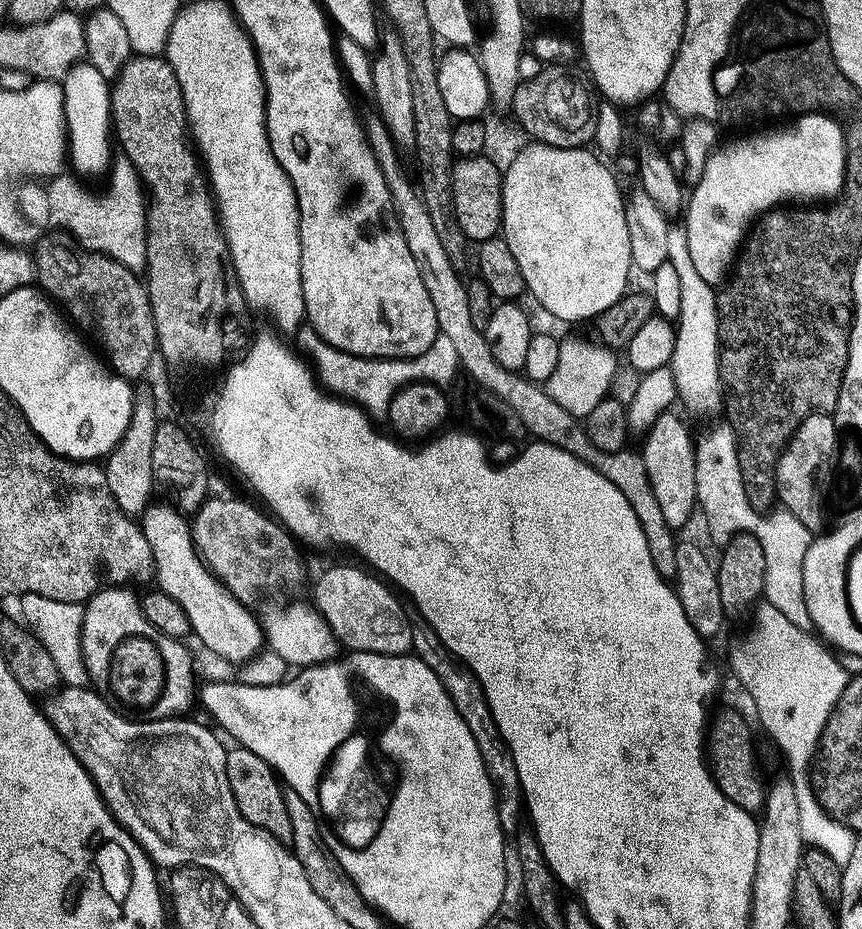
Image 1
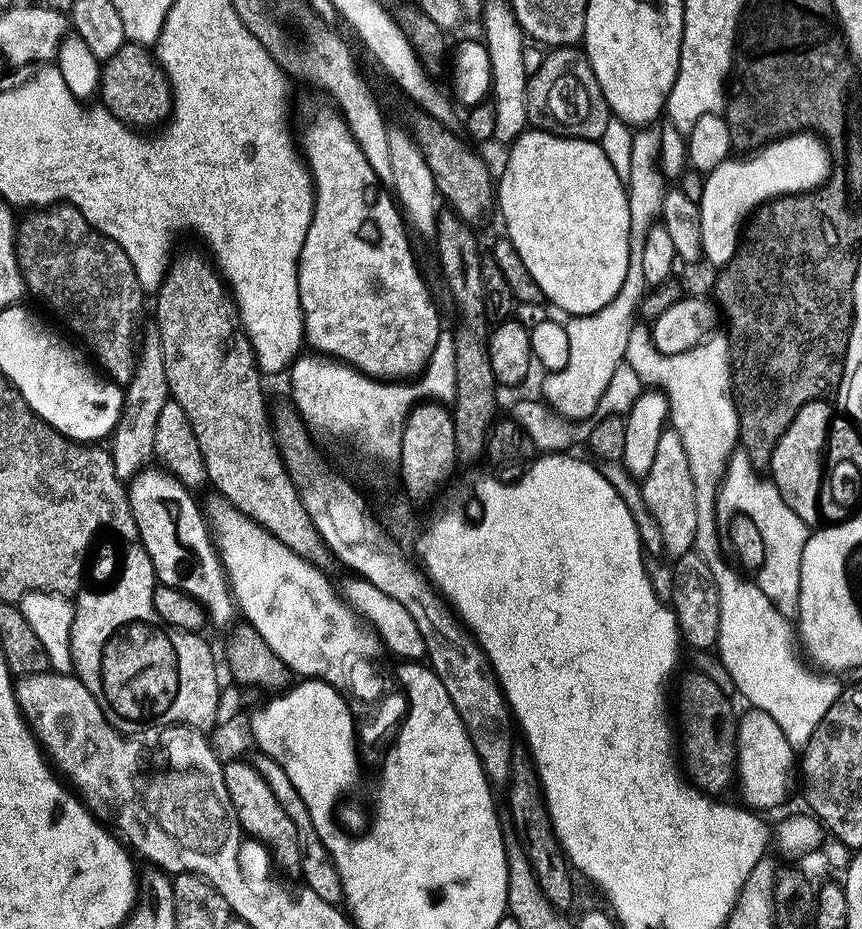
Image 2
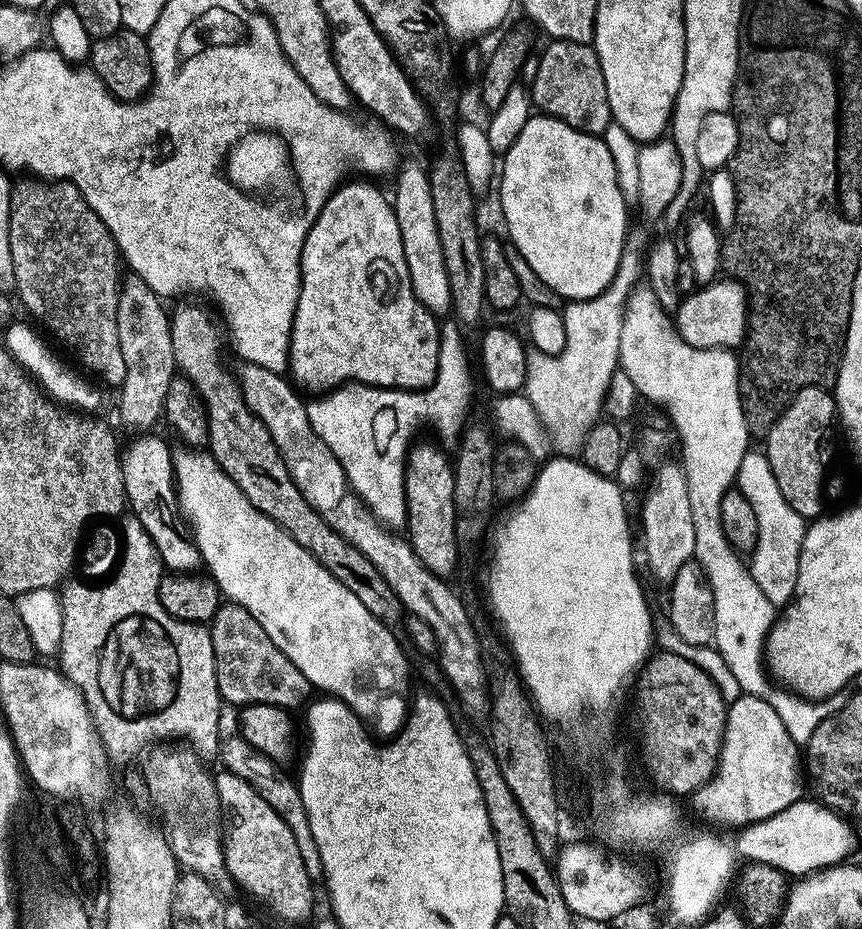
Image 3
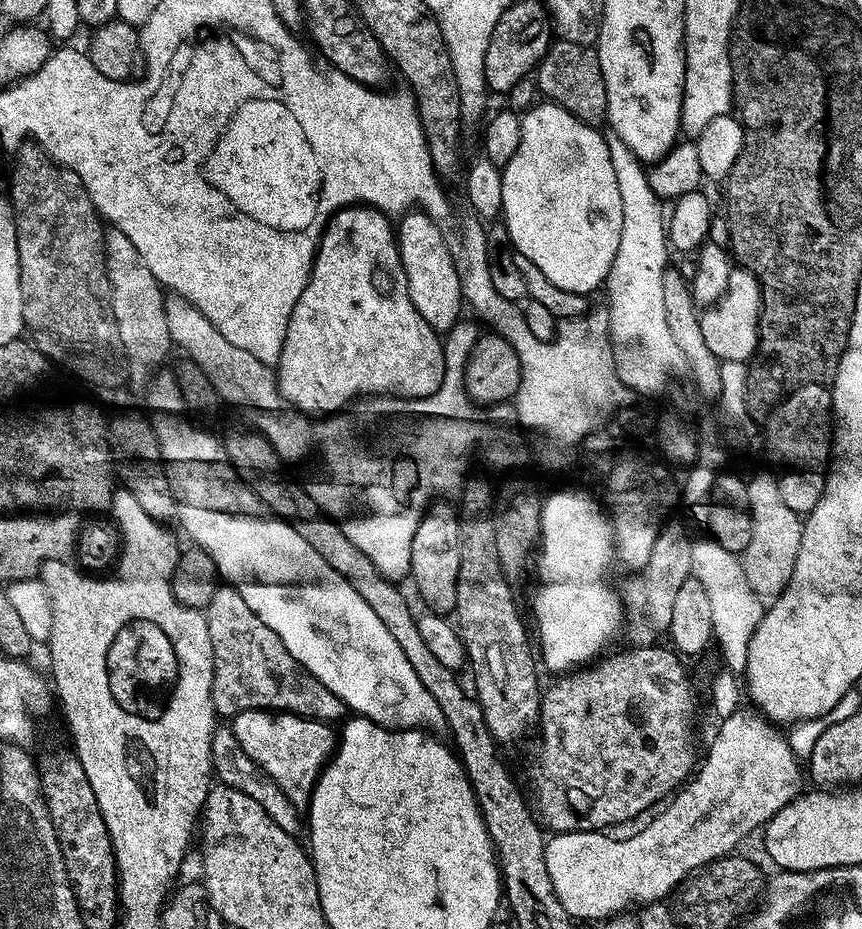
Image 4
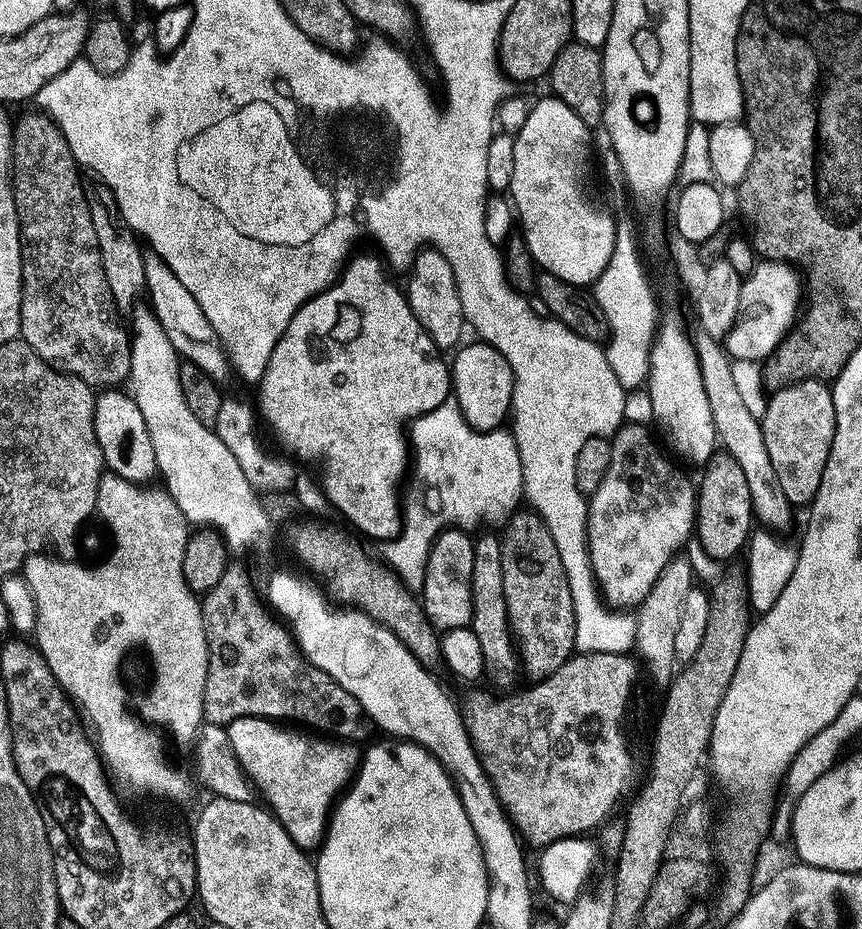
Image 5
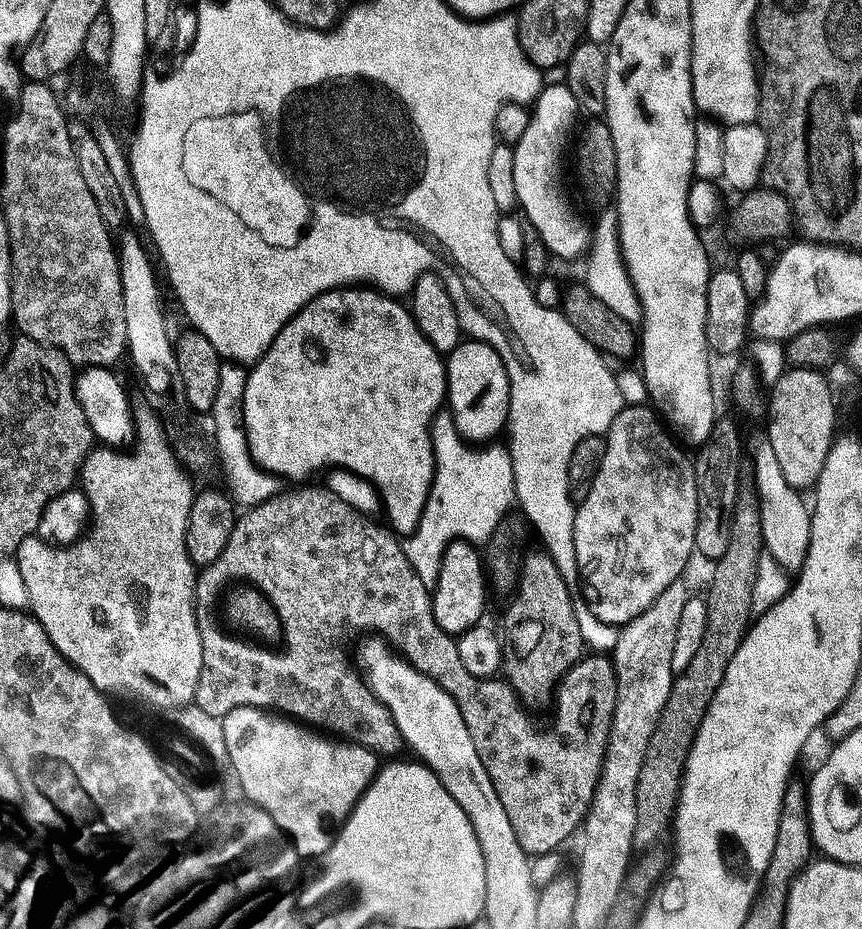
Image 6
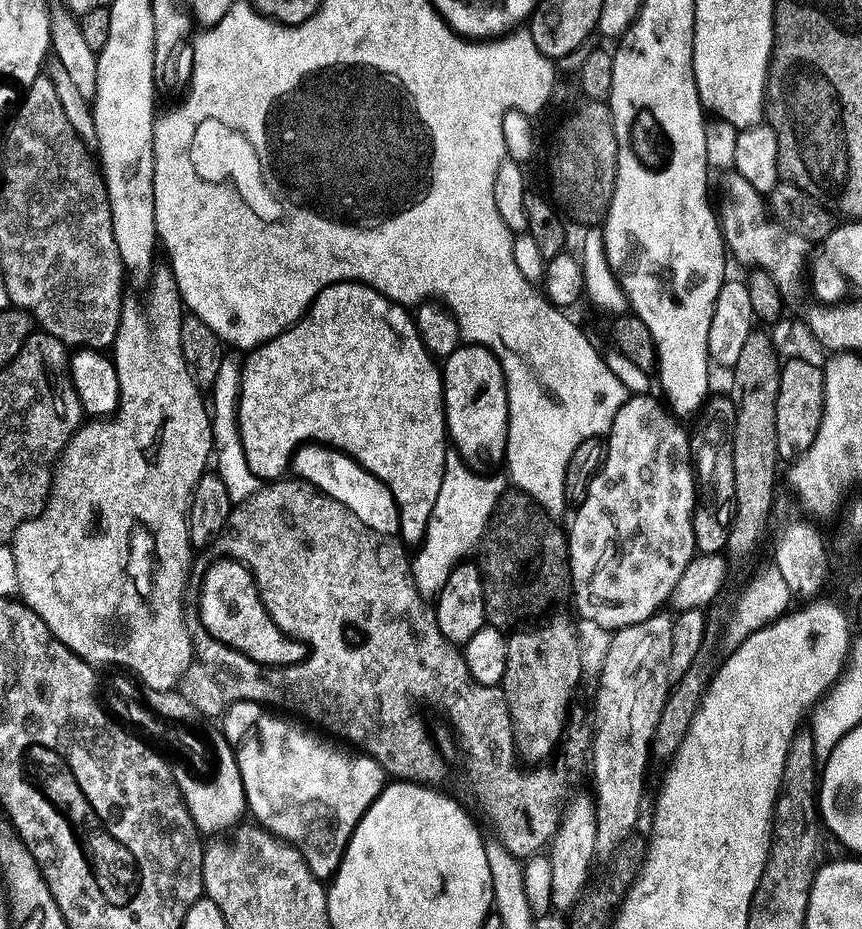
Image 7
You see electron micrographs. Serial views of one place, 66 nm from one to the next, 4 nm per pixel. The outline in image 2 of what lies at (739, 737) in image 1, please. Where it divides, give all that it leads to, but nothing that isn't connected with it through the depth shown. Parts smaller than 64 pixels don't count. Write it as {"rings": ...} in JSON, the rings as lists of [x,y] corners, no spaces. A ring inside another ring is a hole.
{"rings":[[[688,676],[680,684],[680,708],[684,711],[684,732],[682,728],[682,760],[686,772],[697,788],[706,794],[724,794],[728,787],[738,780],[736,763],[736,730],[738,712],[732,709],[728,696],[708,676]]]}

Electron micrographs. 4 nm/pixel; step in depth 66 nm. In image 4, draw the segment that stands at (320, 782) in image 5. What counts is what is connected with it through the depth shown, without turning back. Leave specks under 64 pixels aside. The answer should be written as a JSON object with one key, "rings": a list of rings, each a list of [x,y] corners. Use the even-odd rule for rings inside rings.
{"rings":[[[246,712],[230,724],[234,738],[250,754],[250,758],[290,798],[295,808],[304,810],[312,803],[312,790],[316,787],[318,773],[324,760],[324,728],[318,720],[304,720],[274,712]]]}

